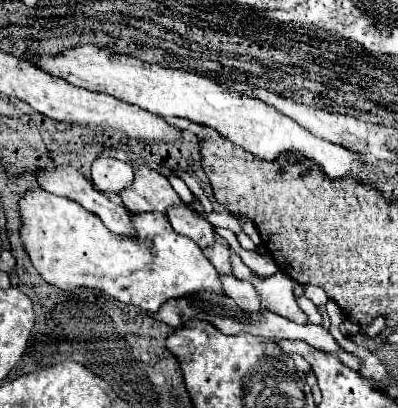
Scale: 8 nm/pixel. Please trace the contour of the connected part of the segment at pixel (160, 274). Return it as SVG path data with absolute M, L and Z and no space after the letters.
M40 187L26 191L20 197L18 207L20 207L20 219L22 219L22 225L18 229L22 247L28 253L40 277L58 289L76 289L76 287L98 289L120 303L130 303L150 313L158 311L160 305L166 303L168 299L186 297L202 289L212 289L222 293L218 271L204 257L202 249L192 239L174 233L168 217L162 213L138 213L138 215L130 213L130 221L136 229L136 235L124 237L124 235L116 235L108 231L98 215L86 211L76 201L46 193Z

